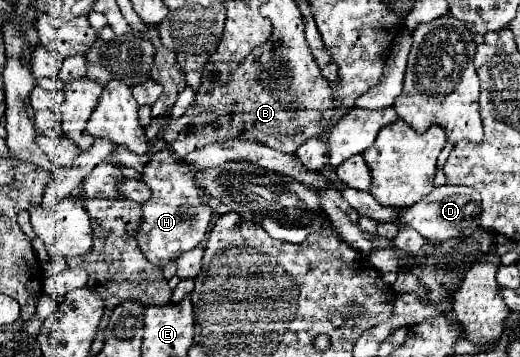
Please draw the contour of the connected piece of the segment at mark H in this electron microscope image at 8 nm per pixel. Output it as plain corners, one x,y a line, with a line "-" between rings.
170,146
152,154
150,162
142,170
142,180
150,186
152,196
142,204
142,222
136,230
136,242
142,254
154,264
164,266
168,260
178,258
182,252
200,246
204,240
214,212
208,204
206,190
196,186
196,174
190,164
178,160

